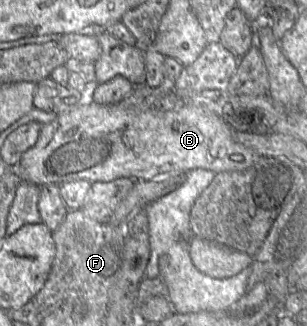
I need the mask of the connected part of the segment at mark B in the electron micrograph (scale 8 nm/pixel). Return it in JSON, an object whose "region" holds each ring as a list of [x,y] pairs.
{"region":[[[88,101],[43,125],[36,144],[22,154],[16,168],[22,181],[38,186],[118,178],[150,181],[198,168],[216,174],[243,171],[259,156],[234,140],[231,127],[204,107],[181,104],[167,112],[135,111]]]}

